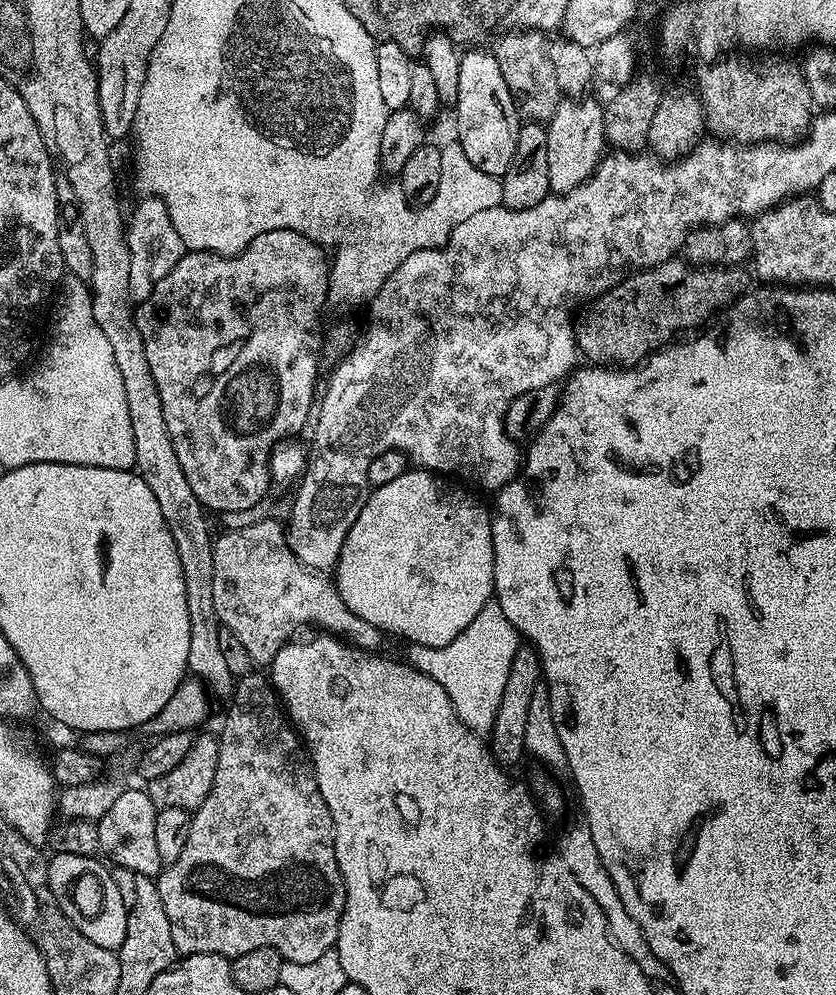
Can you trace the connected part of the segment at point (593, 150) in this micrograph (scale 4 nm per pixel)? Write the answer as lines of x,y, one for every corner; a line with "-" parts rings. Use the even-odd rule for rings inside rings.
564,98
561,99
558,110
554,110
551,120
547,121
548,137
546,138
547,160
549,164
550,186
552,192
559,194
569,192
582,182
586,182
594,174
594,170
606,155
606,141
603,132
603,112
605,105
589,98

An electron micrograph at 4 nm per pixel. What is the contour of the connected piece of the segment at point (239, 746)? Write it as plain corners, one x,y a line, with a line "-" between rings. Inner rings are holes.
256,670
248,676
239,677
235,681
230,703
232,705
228,708
224,729
218,732
220,749
218,770
214,770
214,786
210,786
206,802
202,802
202,806
192,812
190,835
186,838
186,847
182,849
178,862
167,865
156,880
156,889
160,891
162,906
166,906
166,918
170,918
170,938
174,938
174,946
180,954
218,954
225,958
235,958
259,947
272,947
290,963
313,962
327,951
335,949
338,926
346,902
344,879
338,870
338,858
334,850
332,815
318,790
312,762
308,759
301,737
290,723
269,677
259,676
259,671

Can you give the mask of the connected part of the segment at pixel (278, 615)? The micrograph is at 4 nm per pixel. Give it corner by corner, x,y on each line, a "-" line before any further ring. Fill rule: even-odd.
256,520
253,524
244,524
237,532
224,532
212,542
214,554
214,614
221,625
228,628
242,646
246,648
256,666
271,665
274,654
297,635
299,628
313,624
313,629
331,634
354,648
363,648
365,652
375,653
385,633
370,622
358,618
346,602
342,602
340,589
327,575
304,567
294,553
288,549
288,538
283,523
276,520

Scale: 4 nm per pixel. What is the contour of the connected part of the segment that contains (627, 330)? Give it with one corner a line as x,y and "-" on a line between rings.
673,258
653,268
633,271
597,296
583,309
584,313
581,311
575,317
576,347
583,359
584,356
588,359
585,361
596,366
639,365
653,352
665,347
675,337
672,336
675,332
707,325
728,305
745,296
754,284
747,271
749,269
744,266
701,268
683,258

